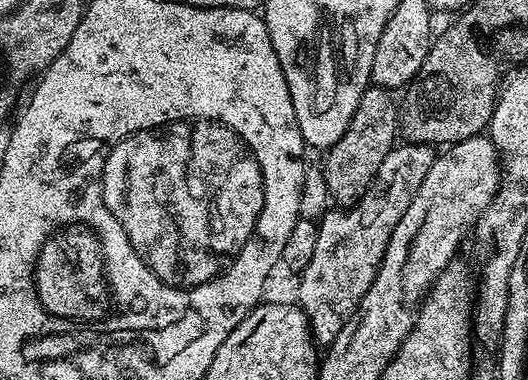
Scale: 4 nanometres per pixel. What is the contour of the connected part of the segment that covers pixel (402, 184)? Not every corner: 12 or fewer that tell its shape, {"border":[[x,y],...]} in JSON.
{"border":[[401,142],[316,228],[295,299],[331,347],[437,152]]}

